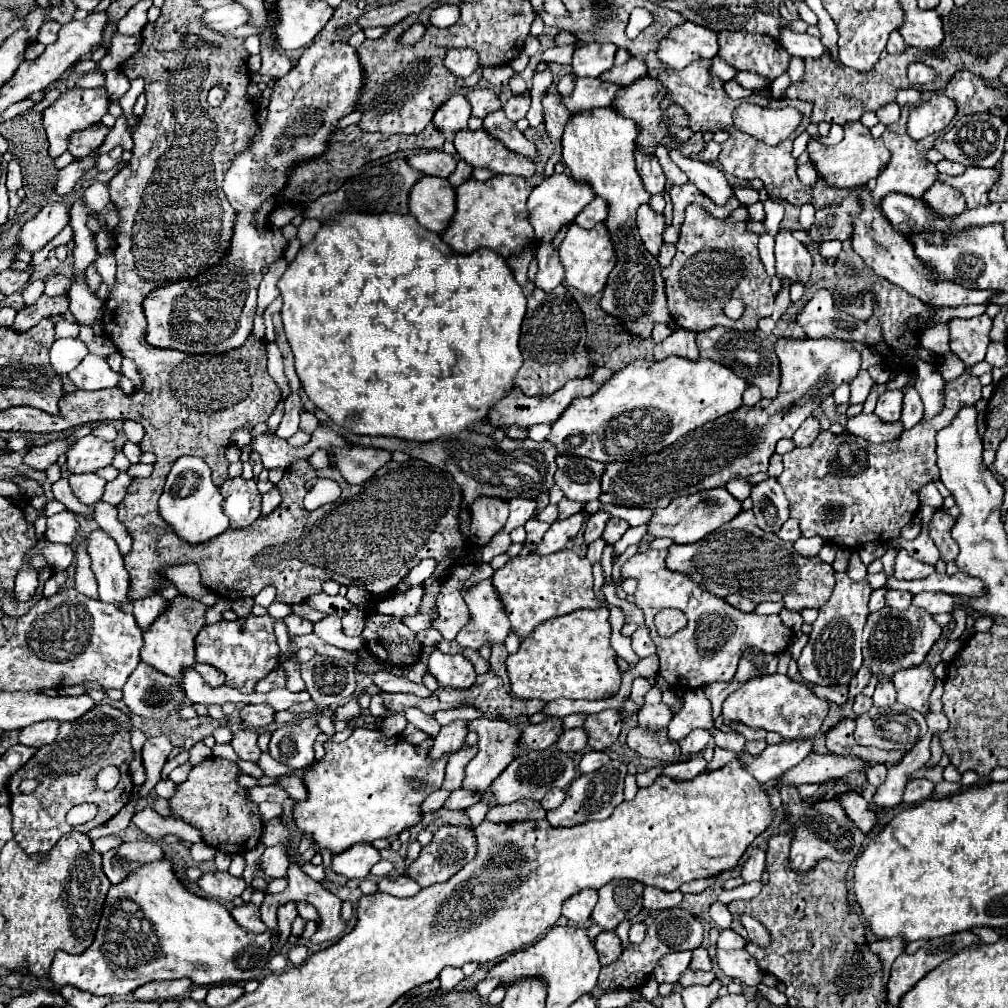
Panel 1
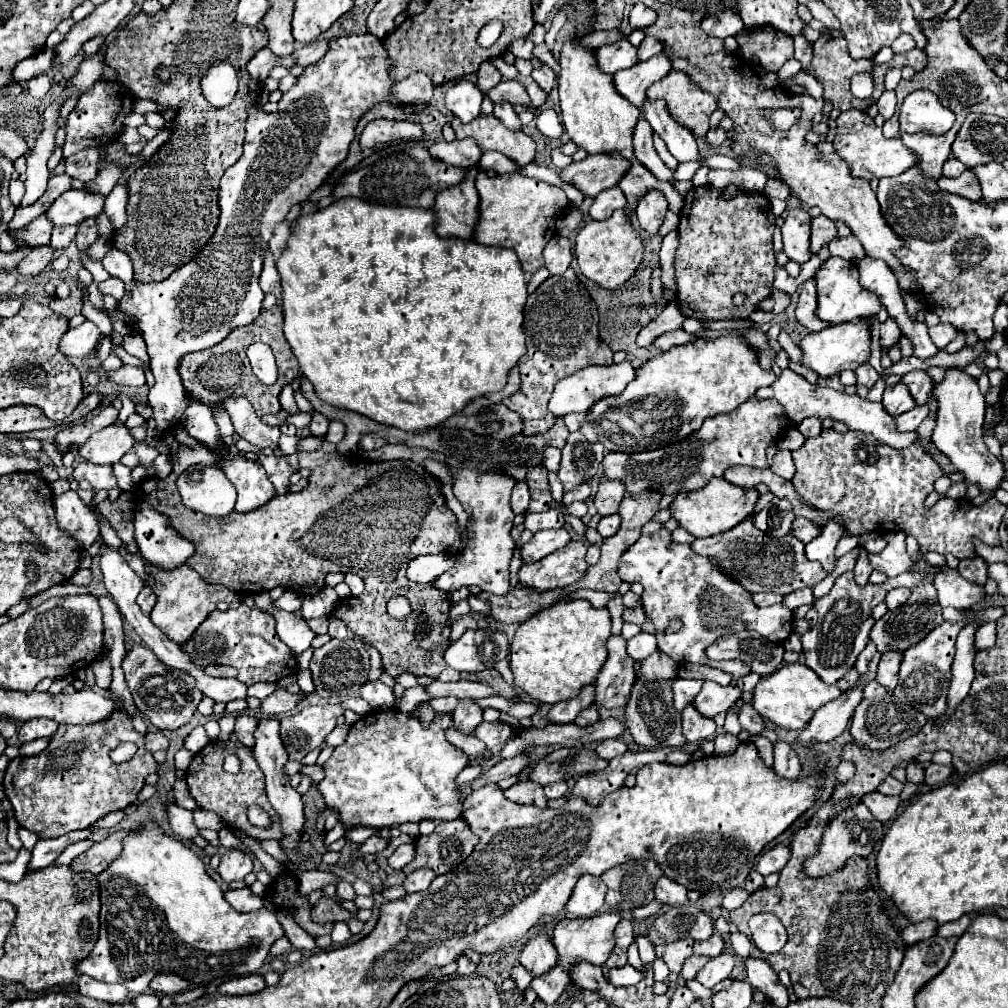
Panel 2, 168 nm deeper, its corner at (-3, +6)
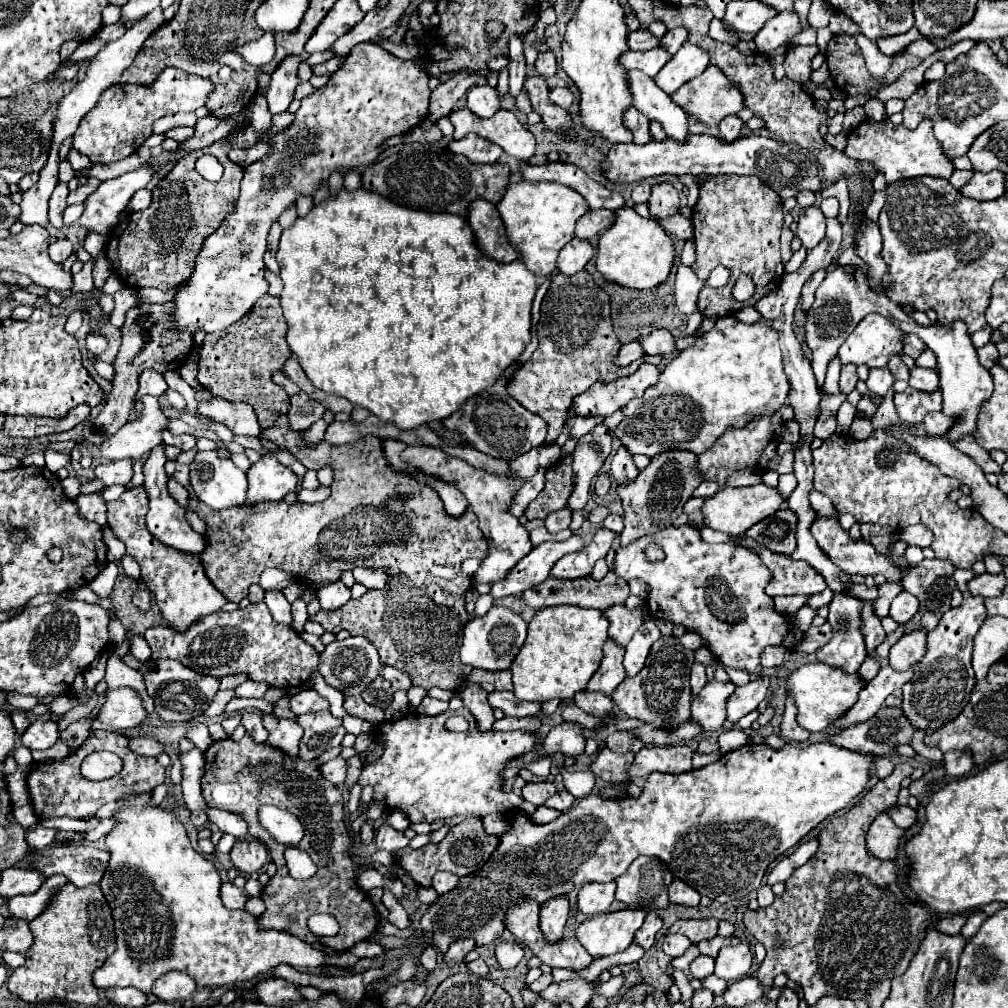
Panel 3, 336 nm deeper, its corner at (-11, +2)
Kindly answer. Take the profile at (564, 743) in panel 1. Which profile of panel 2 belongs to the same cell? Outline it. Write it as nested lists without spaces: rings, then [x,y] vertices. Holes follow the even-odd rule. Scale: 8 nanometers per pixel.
[[[589,705],[587,709],[583,709],[583,711],[577,715],[575,723],[577,723],[577,725],[591,725],[591,723],[595,723],[597,719],[599,719],[597,705]]]

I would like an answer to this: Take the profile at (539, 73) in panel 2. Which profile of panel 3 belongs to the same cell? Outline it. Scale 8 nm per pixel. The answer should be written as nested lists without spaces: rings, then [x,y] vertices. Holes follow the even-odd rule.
[[[539,53],[539,59],[535,63],[535,71],[543,79],[555,77],[555,73],[557,73],[557,69],[555,69],[555,55],[553,53]]]

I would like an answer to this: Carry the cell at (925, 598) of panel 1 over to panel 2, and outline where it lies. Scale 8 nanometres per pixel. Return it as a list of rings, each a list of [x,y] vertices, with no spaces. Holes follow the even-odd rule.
[[[945,571],[937,573],[935,587],[939,593],[941,607],[955,607],[955,609],[969,609],[975,603],[985,599],[983,585],[971,583],[959,575],[959,571]]]

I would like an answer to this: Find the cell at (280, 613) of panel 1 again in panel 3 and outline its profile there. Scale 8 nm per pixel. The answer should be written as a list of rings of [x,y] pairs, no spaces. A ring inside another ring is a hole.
[[[297,599],[291,603],[293,607],[293,625],[297,631],[303,631],[303,625],[307,621],[307,603],[303,599]]]

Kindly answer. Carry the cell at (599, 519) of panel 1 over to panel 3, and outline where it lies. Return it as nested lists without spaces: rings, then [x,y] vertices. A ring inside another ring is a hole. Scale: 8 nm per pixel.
[[[619,447],[619,451],[615,453],[615,457],[611,461],[611,477],[613,477],[613,481],[617,485],[621,485],[621,483],[631,481],[637,473],[639,471],[637,471],[637,467],[633,463],[631,453],[625,447]]]

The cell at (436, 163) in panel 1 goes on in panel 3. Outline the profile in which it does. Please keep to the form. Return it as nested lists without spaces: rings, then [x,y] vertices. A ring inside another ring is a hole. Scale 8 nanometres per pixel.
[[[469,133],[467,137],[463,137],[459,141],[453,139],[449,143],[449,149],[453,153],[467,157],[471,163],[495,163],[503,153],[503,149],[499,145],[485,141],[485,139],[477,137],[475,133]]]

